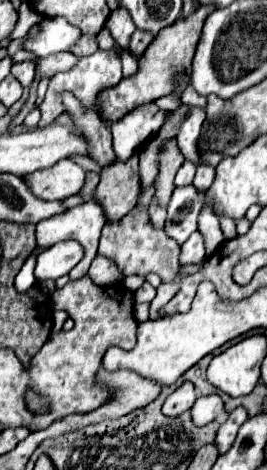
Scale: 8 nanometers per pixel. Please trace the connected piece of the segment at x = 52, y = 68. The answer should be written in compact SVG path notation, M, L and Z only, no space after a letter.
M58 52L58 54L52 54L52 56L48 56L48 58L42 58L42 60L38 62L40 78L44 78L44 76L54 76L54 74L58 74L58 72L66 72L66 70L74 68L78 60L80 60L80 58L78 58L76 54L72 54L72 52Z

